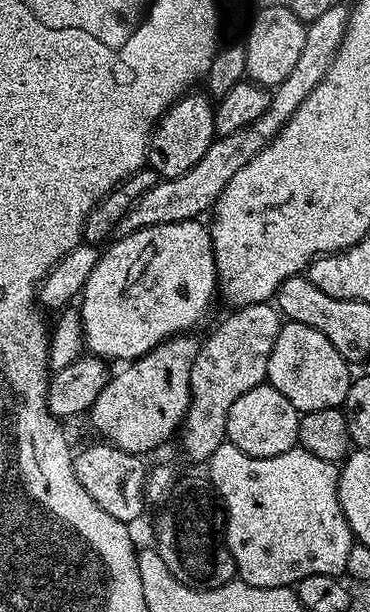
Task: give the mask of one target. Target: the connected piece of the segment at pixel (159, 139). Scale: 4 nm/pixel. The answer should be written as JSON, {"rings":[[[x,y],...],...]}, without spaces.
{"rings":[[[186,94],[174,102],[161,115],[161,119],[158,120],[157,125],[152,130],[149,138],[147,164],[148,167],[157,171],[158,177],[178,176],[191,170],[191,166],[195,166],[195,162],[199,162],[199,158],[203,158],[203,154],[207,154],[207,150],[214,142],[214,105],[208,95],[193,95]]]}

